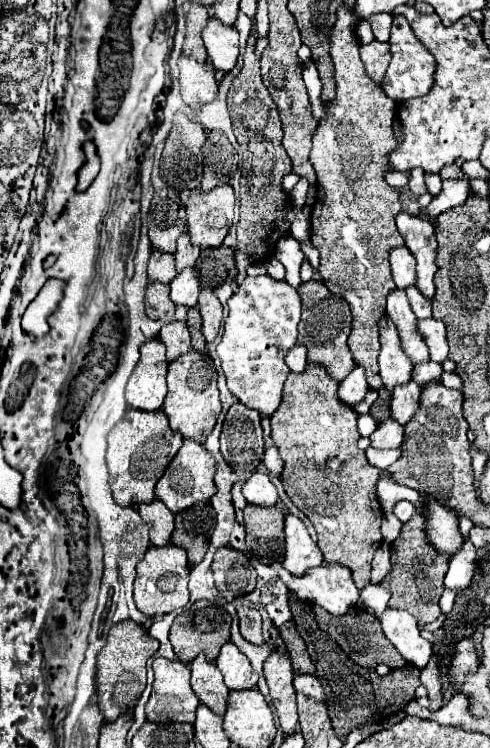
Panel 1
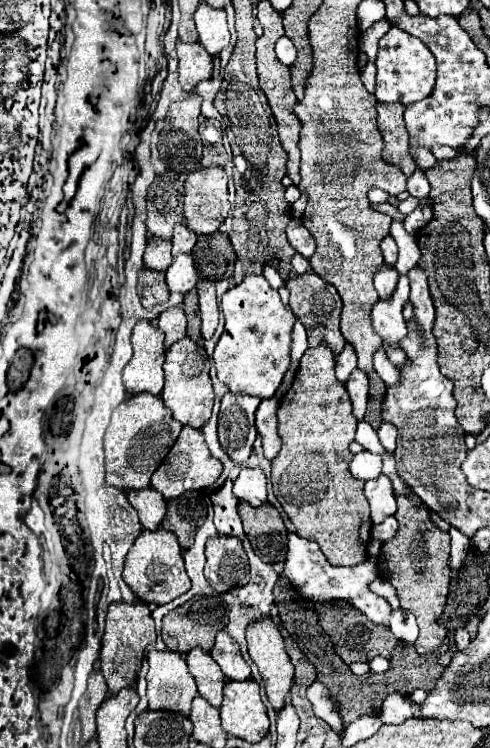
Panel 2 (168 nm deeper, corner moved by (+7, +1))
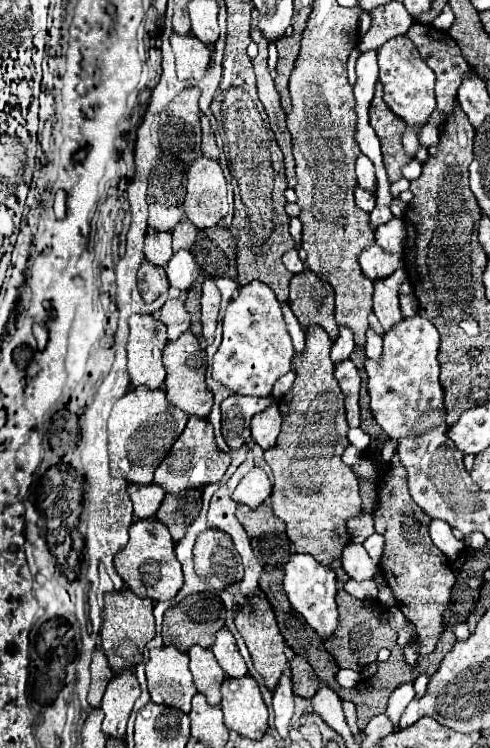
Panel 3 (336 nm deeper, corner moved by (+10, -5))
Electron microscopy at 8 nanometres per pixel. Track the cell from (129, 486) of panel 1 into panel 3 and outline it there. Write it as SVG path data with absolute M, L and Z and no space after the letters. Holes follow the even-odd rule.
M136 387L130 389L112 407L108 419L108 453L110 453L110 475L116 479L126 479L136 485L150 485L154 469L172 449L178 435L184 431L188 417L166 401L162 389Z

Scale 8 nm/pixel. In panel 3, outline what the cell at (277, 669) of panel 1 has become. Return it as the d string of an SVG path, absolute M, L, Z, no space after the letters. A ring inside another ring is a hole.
M250 597L248 605L236 615L236 627L246 641L246 647L252 655L254 669L262 675L268 691L272 691L274 687L278 687L278 681L282 679L284 671L288 669L288 659L284 655L284 645L286 643L284 643L284 637L280 635L280 629L278 629L278 623L274 619L270 603L264 597Z

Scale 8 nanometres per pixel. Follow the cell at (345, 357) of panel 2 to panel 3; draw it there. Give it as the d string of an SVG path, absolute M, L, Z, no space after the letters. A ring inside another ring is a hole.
M340 327L340 335L338 339L334 341L332 345L332 351L330 351L330 359L332 363L342 363L342 359L348 359L350 353L354 351L354 339L352 339L352 331L346 329L346 327Z

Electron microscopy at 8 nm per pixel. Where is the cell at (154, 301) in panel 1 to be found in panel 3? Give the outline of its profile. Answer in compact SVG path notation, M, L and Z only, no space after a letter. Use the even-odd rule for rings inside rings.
M144 261L138 269L138 291L146 303L156 301L162 293L168 291L168 279L162 267L154 267Z

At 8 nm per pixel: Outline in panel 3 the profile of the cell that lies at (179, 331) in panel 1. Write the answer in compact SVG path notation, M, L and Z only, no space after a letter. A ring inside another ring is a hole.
M170 299L160 309L160 321L168 327L168 341L176 341L190 327L190 315L180 299Z

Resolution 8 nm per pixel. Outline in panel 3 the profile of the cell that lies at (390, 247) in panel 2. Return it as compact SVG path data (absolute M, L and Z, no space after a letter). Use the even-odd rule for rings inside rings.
M394 217L392 221L378 225L376 227L376 243L386 251L386 253L402 253L404 243L406 243L406 227L404 221Z

